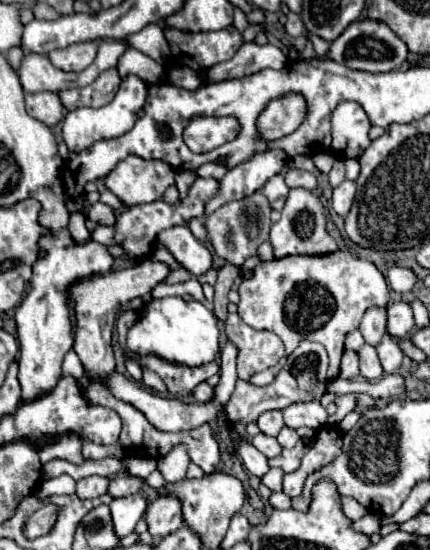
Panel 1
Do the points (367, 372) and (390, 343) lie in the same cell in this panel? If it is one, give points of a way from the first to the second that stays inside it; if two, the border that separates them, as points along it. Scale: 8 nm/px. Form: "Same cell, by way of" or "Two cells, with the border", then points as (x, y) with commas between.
Two cells, with the border (376, 347), (379, 355), (379, 360), (381, 361), (381, 366), (383, 367), (385, 374)

